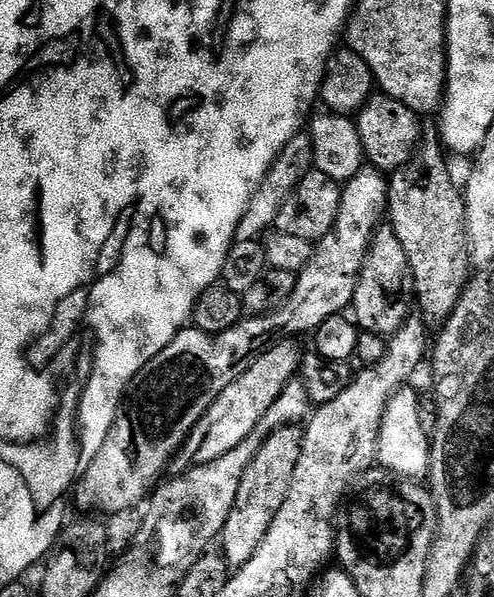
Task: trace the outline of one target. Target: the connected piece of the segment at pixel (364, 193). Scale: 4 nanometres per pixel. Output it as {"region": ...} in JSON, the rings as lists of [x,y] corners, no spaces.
{"region":[[[365,164],[356,176],[344,183],[341,191],[341,211],[333,231],[316,243],[312,258],[297,274],[297,287],[288,308],[280,311],[277,326],[293,334],[305,334],[313,322],[320,324],[348,311],[353,304],[357,277],[361,274],[365,254],[389,204],[389,184],[384,173]]]}

